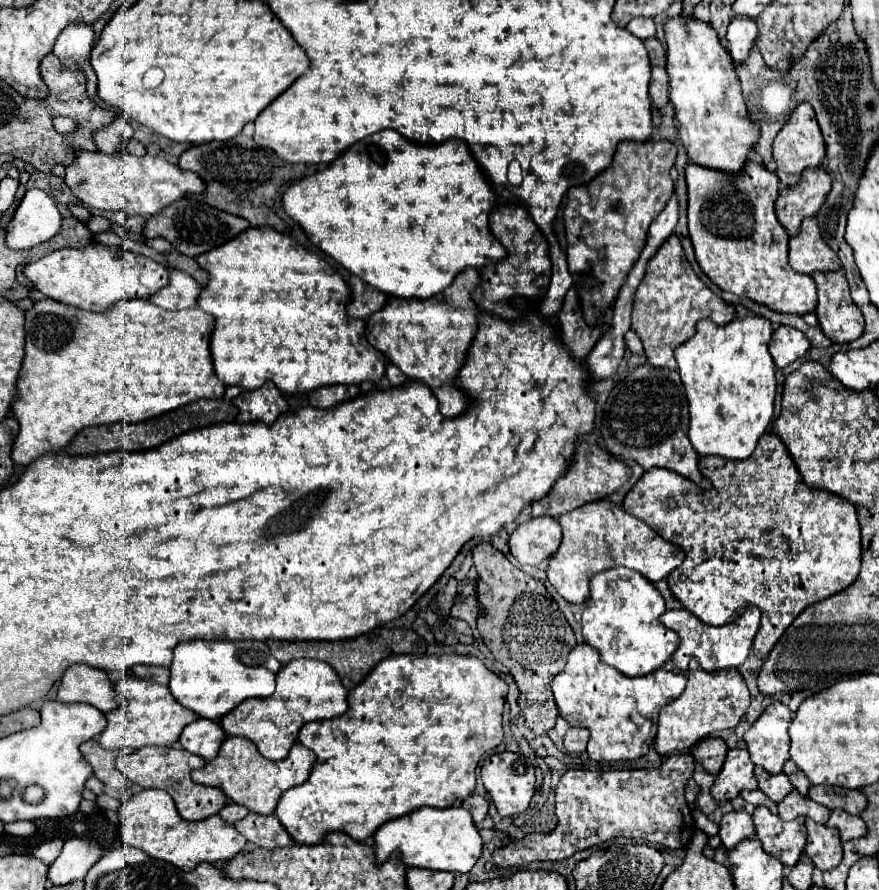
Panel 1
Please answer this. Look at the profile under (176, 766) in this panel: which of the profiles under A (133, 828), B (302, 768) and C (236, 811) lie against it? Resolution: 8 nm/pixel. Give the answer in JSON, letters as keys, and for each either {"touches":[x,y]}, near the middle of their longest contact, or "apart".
{"A":{"touches":[176,807]},"B":{"touches":[207,785]},"C":{"touches":[222,807]}}

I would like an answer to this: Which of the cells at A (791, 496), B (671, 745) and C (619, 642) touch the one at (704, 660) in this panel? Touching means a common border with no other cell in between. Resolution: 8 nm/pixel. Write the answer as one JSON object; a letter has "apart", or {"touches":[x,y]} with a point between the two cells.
{"A":{"touches":[706,623]},"B":{"touches":[712,671]},"C":{"touches":[672,630]}}

